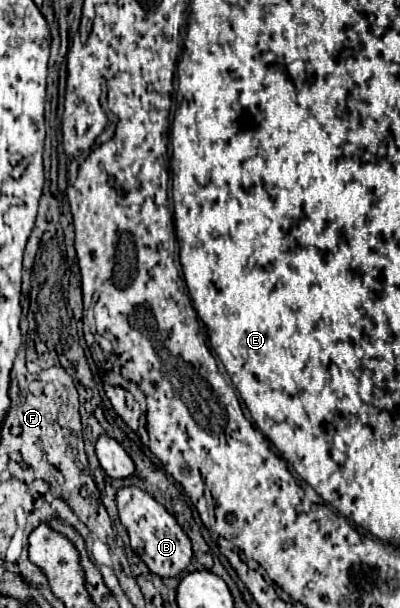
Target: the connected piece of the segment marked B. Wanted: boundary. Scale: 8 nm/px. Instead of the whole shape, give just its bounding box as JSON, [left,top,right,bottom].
[115,486,193,578]

